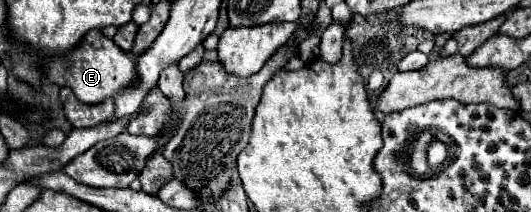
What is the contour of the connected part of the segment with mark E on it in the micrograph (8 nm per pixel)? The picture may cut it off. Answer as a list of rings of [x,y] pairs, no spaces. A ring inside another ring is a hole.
[[[92,29],[86,33],[82,45],[78,45],[76,51],[66,57],[54,57],[52,61],[46,61],[46,77],[60,87],[70,87],[82,103],[96,105],[102,103],[106,97],[116,97],[126,87],[134,85],[138,71],[136,61],[130,53],[118,49],[118,45],[112,39],[104,37],[102,31]]]

